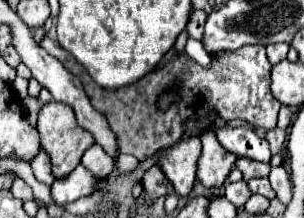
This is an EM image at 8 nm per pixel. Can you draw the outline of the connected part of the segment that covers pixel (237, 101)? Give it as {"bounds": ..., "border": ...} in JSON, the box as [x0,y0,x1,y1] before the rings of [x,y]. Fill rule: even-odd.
{"bounds":[65,45,281,161],"border":[[[247,45],[237,51],[219,51],[211,55],[211,67],[201,67],[193,59],[189,59],[185,53],[173,57],[165,67],[145,75],[133,85],[123,87],[123,97],[121,91],[111,91],[95,85],[91,81],[89,73],[77,63],[77,65],[65,65],[71,73],[75,73],[83,87],[85,93],[89,95],[91,103],[103,113],[117,135],[119,141],[119,151],[135,155],[139,161],[149,159],[155,155],[161,147],[167,149],[175,145],[183,135],[185,135],[185,123],[187,121],[197,121],[201,113],[213,113],[219,115],[221,119],[243,119],[251,123],[255,129],[271,131],[277,125],[277,113],[281,109],[281,103],[271,95],[271,63],[265,55],[263,45]],[[175,91],[177,97],[167,107],[167,111],[157,107],[157,101],[163,93]]]}

